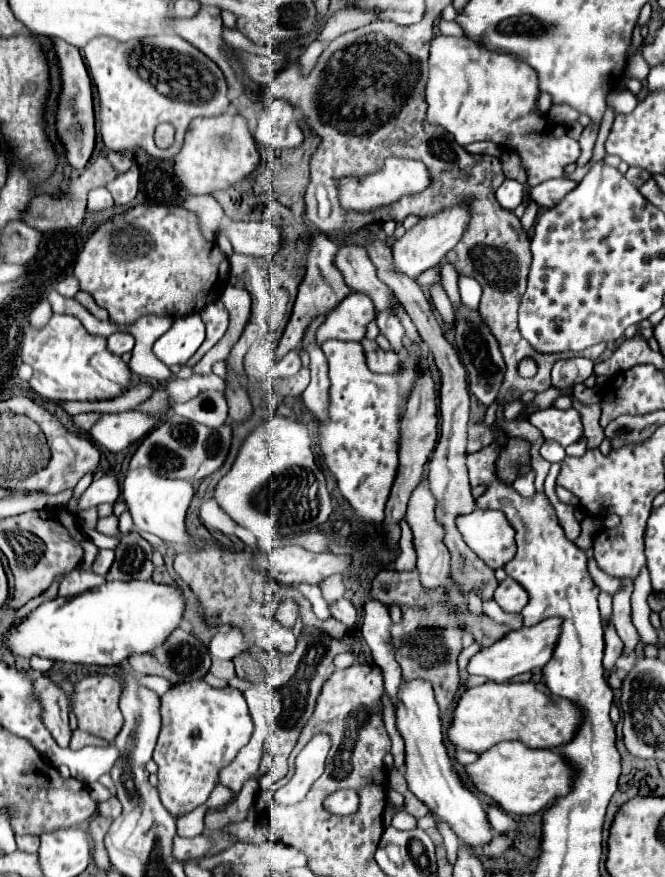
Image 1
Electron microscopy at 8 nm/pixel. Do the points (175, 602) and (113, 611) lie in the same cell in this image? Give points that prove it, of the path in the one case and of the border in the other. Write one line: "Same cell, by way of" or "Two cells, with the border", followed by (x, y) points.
Same cell, by way of (142, 609)

